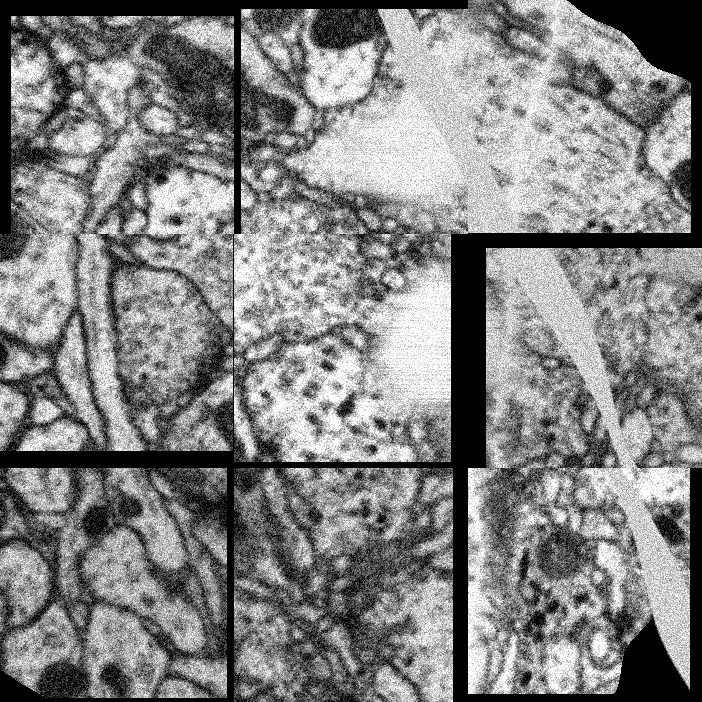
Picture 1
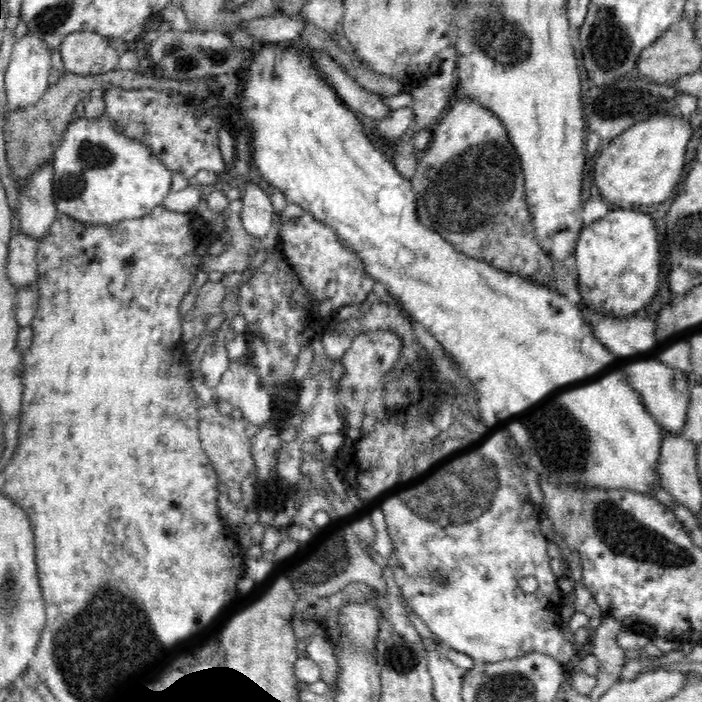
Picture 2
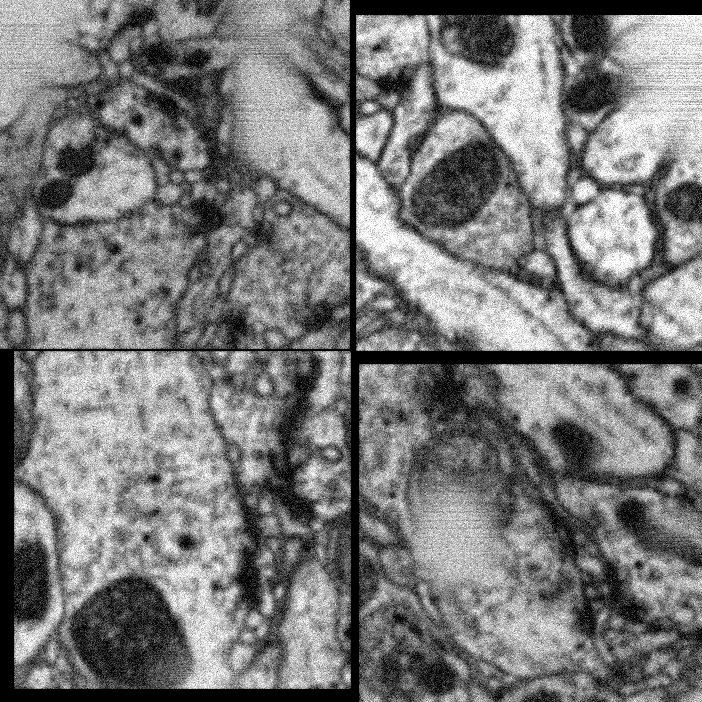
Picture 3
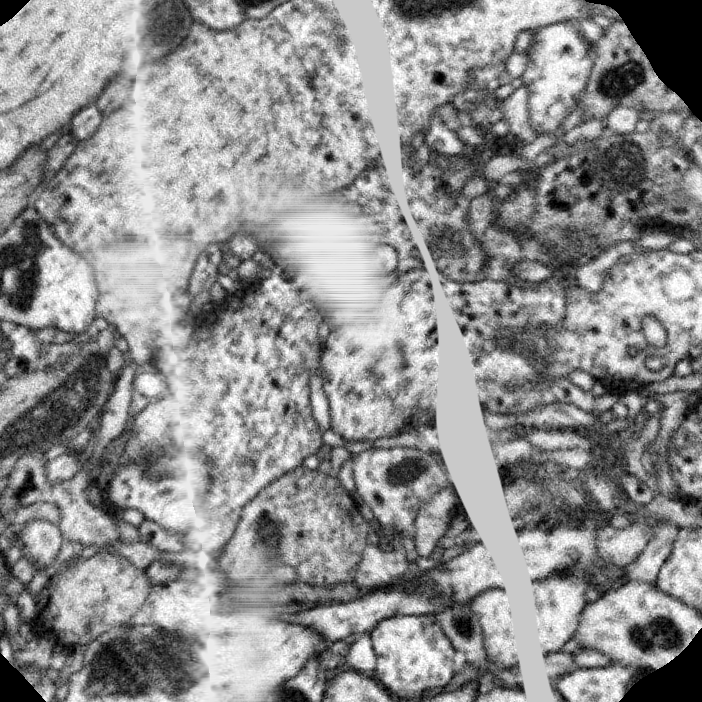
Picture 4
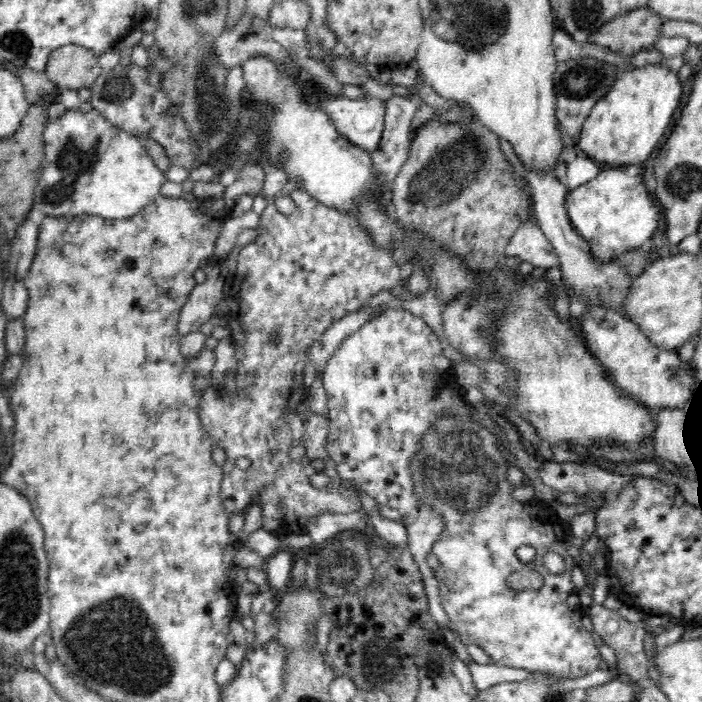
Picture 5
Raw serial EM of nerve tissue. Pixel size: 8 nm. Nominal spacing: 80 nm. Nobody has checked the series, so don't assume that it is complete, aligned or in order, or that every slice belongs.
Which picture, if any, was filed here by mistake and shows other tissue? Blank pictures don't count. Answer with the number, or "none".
none

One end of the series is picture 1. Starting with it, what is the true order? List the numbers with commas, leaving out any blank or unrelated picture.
1, 4, 5, 3, 2

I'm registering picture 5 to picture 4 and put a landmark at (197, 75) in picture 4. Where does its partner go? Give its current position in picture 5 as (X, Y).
(43, 438)

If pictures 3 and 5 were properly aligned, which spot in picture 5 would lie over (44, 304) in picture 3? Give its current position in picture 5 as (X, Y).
(45, 306)

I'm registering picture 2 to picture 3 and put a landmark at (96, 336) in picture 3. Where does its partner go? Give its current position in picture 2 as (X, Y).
(102, 328)

